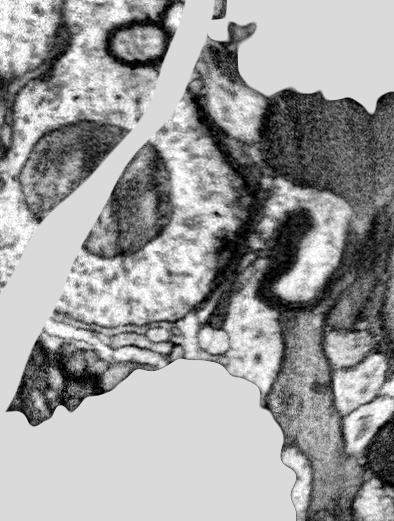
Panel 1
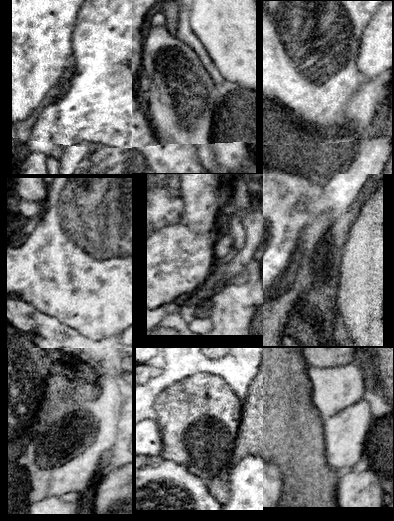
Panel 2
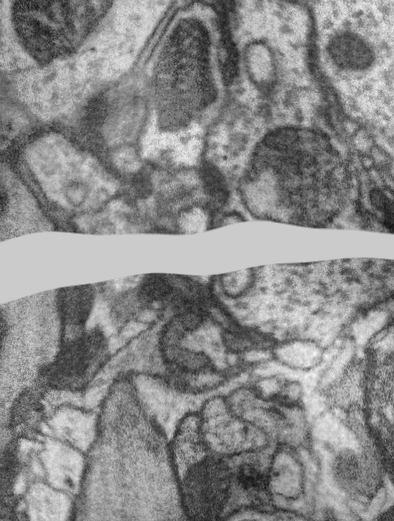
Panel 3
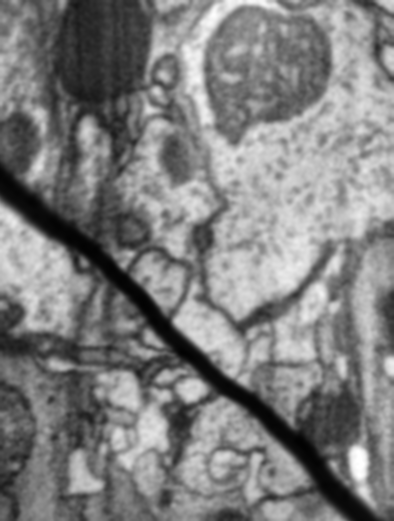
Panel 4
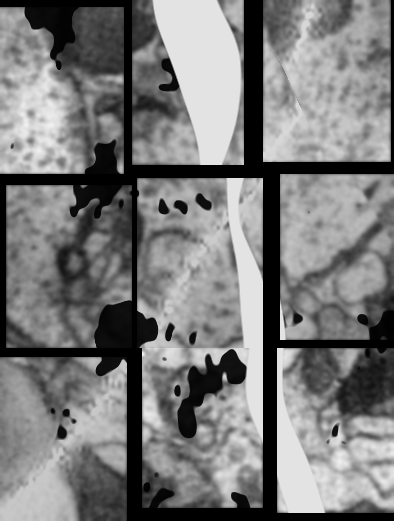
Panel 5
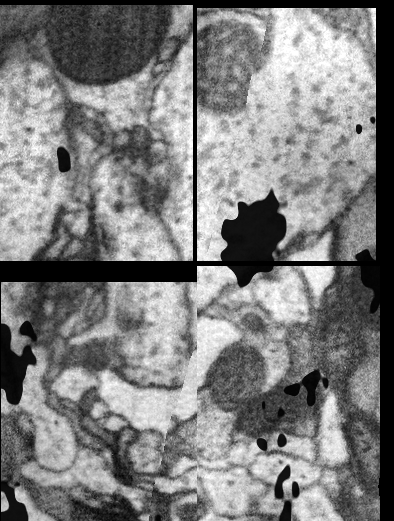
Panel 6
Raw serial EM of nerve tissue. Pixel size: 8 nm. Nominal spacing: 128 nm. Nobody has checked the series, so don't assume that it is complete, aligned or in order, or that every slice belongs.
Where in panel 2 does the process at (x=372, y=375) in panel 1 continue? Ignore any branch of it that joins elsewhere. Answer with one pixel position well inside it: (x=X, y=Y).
(x=334, y=389)

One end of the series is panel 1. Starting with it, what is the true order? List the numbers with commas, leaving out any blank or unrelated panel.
1, 2, 3, 4, 5, 6

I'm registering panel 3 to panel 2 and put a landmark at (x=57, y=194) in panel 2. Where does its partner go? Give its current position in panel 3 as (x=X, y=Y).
(x=359, y=169)

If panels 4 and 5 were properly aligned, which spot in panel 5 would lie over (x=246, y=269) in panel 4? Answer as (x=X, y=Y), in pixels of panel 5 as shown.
(x=302, y=217)

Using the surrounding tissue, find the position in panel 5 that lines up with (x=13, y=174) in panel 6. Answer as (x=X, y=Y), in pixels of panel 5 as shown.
(x=32, y=165)

